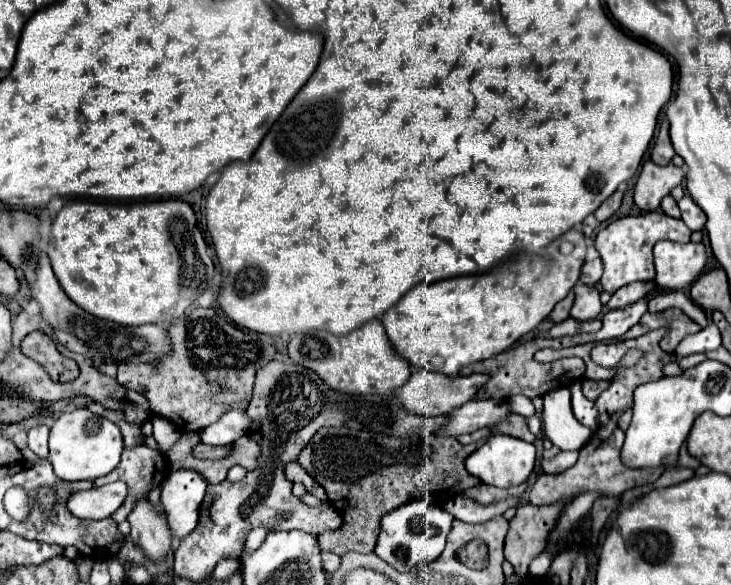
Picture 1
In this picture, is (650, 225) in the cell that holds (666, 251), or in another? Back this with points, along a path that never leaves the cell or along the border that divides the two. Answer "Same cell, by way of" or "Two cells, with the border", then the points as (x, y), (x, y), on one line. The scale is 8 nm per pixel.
Two cells, with the border (654, 281), (656, 277), (655, 264), (653, 261), (654, 246), (661, 241), (676, 241), (682, 244), (687, 244), (691, 241)

